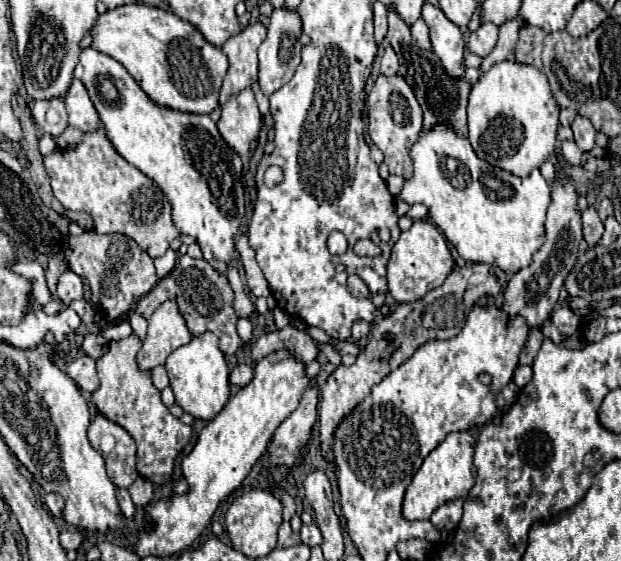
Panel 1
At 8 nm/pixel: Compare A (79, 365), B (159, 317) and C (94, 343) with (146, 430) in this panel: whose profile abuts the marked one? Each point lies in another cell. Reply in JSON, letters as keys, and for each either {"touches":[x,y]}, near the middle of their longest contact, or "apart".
{"A":{"touches":[98,378]},"B":{"touches":[136,360]},"C":{"touches":[103,353]}}

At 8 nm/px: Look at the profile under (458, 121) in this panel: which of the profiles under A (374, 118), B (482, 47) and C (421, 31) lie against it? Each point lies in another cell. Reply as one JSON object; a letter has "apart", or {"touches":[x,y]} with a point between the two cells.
{"A":{"touches":[415,97]},"B":"apart","C":{"touches":[414,41]}}

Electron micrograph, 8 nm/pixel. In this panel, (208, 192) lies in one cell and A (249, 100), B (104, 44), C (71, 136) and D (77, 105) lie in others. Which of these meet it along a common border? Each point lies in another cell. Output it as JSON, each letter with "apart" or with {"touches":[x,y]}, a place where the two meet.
{"A":{"touches":[226,142]},"B":{"touches":[141,86]},"C":"apart","D":{"touches":[89,98]}}

